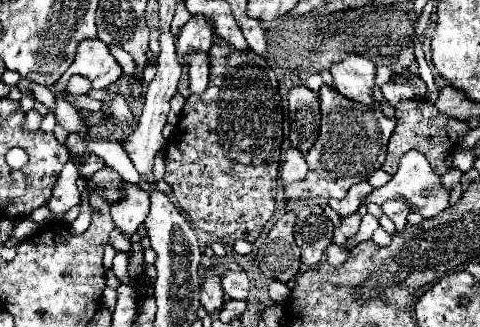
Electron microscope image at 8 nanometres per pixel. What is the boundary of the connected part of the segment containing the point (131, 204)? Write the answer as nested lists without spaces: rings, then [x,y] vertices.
[[[128,184],[126,190],[122,192],[124,198],[116,204],[110,206],[112,212],[112,220],[114,226],[126,236],[132,238],[132,234],[136,234],[138,226],[146,220],[148,216],[148,192],[144,192],[142,188],[138,188],[136,184]]]

